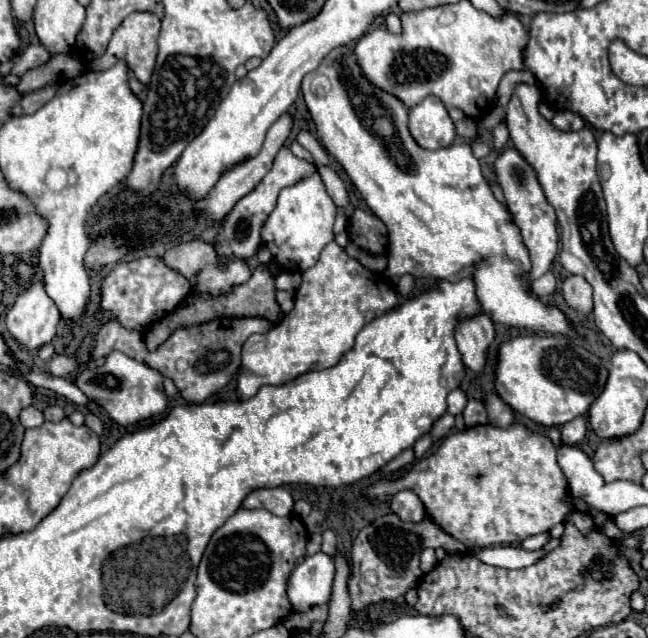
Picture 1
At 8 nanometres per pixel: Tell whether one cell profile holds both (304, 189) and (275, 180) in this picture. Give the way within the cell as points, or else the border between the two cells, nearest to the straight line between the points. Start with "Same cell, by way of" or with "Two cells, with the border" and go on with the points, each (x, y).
Two cells, with the border (267, 219), (269, 214), (275, 209), (279, 194), (283, 188), (293, 186), (299, 180), (311, 176), (311, 174), (318, 171)

